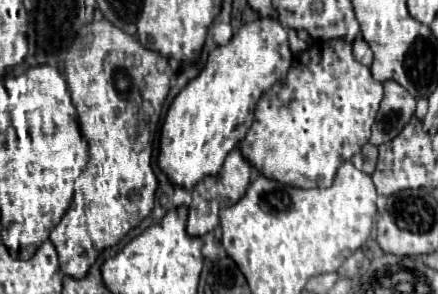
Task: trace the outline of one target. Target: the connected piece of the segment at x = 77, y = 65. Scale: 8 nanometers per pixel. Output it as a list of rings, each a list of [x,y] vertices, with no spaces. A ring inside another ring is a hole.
[[[105,18],[77,32],[65,58],[65,80],[79,114],[81,134],[87,140],[89,160],[75,181],[67,214],[51,230],[51,242],[57,248],[63,274],[83,278],[99,252],[116,246],[153,210],[159,180],[151,166],[153,152],[149,152],[149,146],[153,130],[145,122],[143,102],[153,102],[153,120],[159,120],[171,78],[173,72],[167,58],[147,50],[135,36],[125,34]],[[137,142],[139,146],[147,146],[147,150],[137,150]]]

